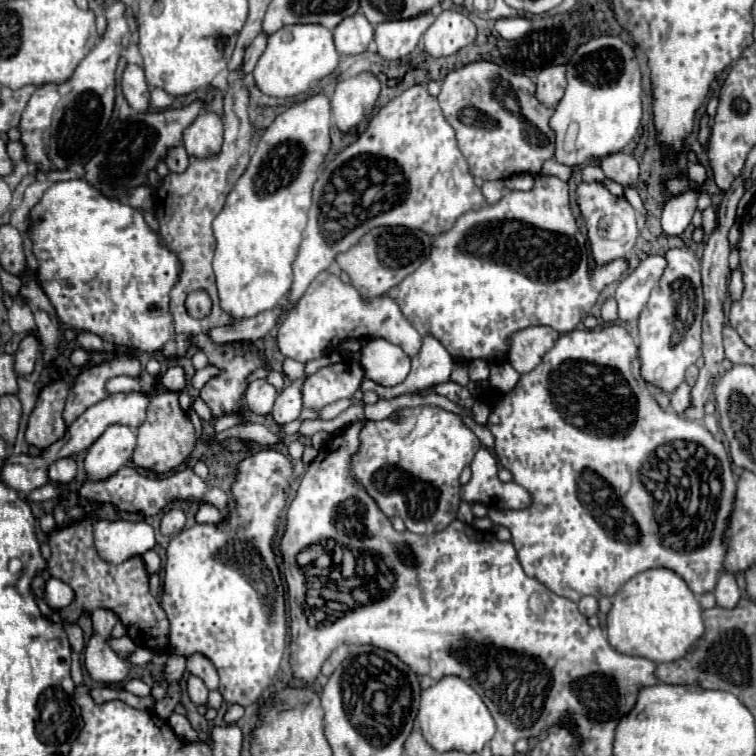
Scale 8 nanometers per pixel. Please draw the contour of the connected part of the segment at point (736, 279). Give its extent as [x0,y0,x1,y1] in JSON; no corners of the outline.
[729,267,743,301]

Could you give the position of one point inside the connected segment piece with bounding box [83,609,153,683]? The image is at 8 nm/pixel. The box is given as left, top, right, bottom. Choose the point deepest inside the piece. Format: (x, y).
(104, 665)

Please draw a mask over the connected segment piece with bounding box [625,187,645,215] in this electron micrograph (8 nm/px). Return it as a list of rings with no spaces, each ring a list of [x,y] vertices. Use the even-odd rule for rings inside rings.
[[[625,187],[625,197],[627,197],[627,201],[635,207],[635,211],[637,211],[639,215],[645,215],[645,207],[643,207],[643,201],[641,201],[637,189],[633,189],[633,187]]]

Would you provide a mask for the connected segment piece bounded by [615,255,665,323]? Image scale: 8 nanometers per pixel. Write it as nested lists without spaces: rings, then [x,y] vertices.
[[[647,257],[639,263],[635,271],[631,271],[617,287],[615,299],[619,303],[619,319],[629,323],[635,321],[645,307],[649,293],[653,285],[659,281],[661,273],[665,269],[665,259],[663,257]]]

